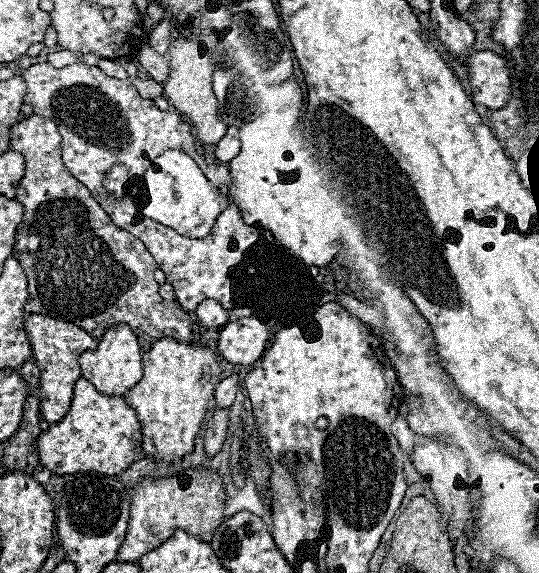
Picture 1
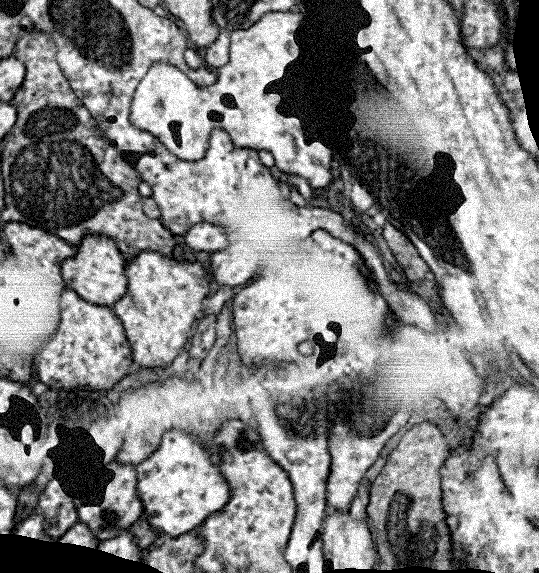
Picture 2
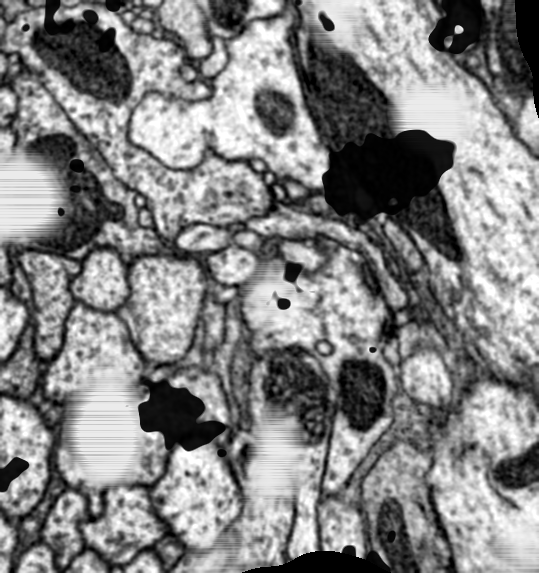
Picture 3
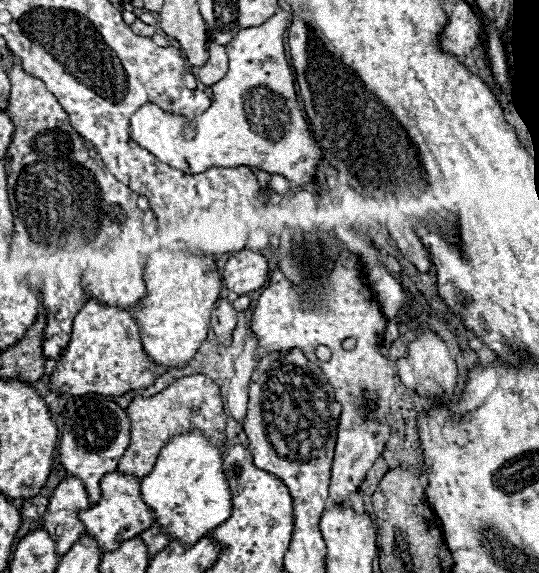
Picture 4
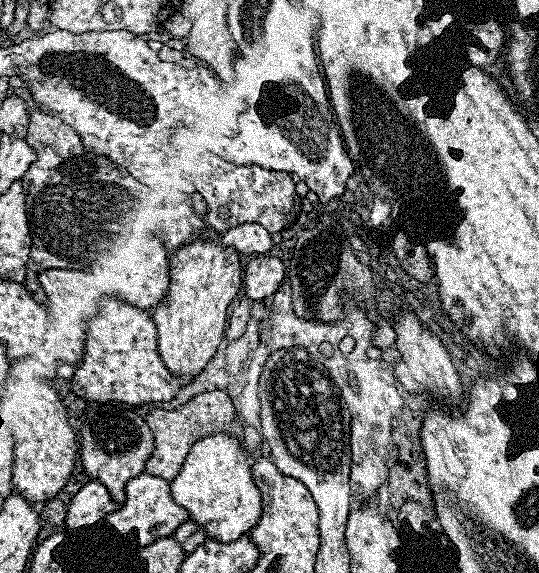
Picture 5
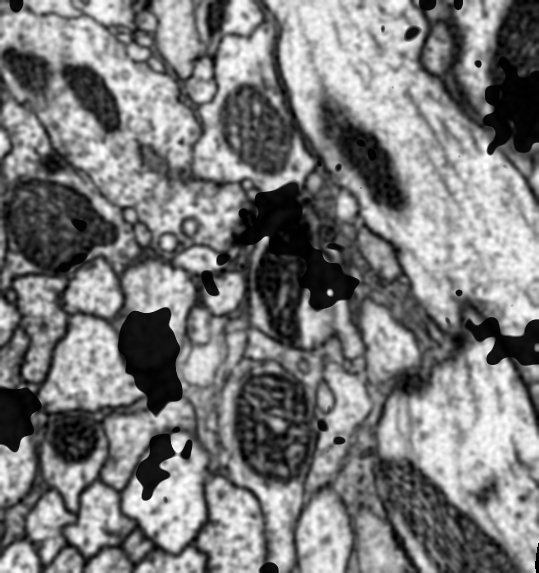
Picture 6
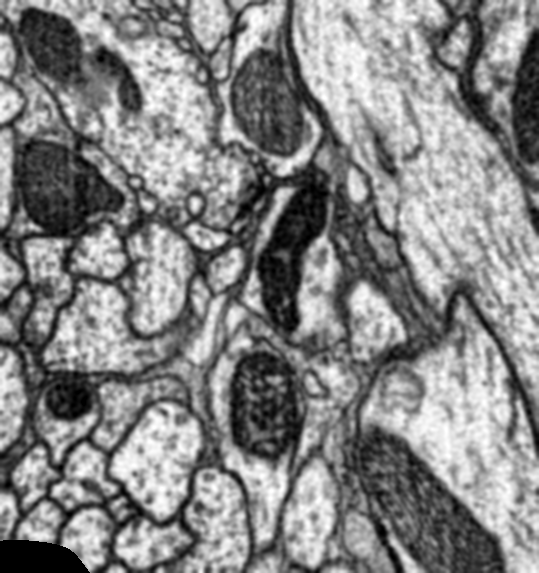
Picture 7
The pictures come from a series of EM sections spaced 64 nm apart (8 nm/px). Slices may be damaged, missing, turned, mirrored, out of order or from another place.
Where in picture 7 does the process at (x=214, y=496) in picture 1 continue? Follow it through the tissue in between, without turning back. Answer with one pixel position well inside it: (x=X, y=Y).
(x=122, y=402)

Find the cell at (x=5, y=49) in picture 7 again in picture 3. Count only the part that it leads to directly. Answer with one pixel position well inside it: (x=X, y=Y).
(x=1, y=110)

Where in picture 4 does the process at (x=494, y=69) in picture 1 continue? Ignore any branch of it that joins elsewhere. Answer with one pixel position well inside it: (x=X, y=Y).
(x=462, y=34)

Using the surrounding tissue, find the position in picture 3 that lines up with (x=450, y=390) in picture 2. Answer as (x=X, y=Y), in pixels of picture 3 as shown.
(x=429, y=397)

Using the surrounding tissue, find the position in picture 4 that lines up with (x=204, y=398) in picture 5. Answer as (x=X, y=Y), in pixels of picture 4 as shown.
(x=188, y=381)

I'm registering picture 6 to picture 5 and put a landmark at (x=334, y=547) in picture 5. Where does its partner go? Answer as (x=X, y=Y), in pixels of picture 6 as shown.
(x=285, y=552)

